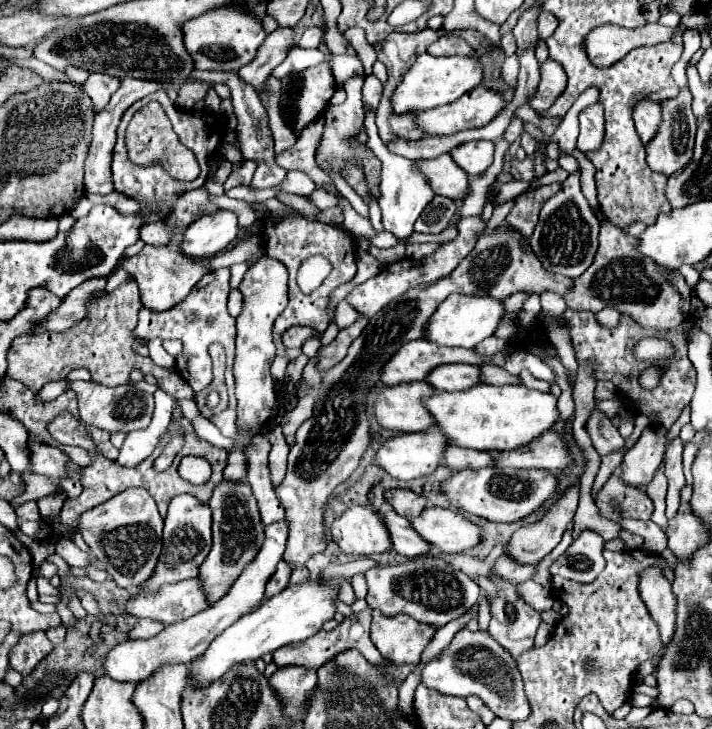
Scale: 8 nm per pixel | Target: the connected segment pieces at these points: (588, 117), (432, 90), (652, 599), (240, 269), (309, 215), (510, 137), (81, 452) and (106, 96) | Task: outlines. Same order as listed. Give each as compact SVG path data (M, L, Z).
M593 103L579 113L579 151L595 151L603 141L603 117L601 103Z
M423 53L417 57L415 65L405 73L403 81L395 89L391 103L395 113L405 111L425 111L439 105L447 105L451 101L457 101L461 95L471 91L473 87L481 85L483 81L483 65L479 57L473 55L453 55L453 57L433 57L429 53Z
M645 569L641 573L639 593L651 617L659 625L663 645L667 645L671 633L675 631L675 595L671 593L671 585L659 569Z
M241 263L241 265L231 265L229 269L231 269L231 289L237 289L239 283L243 281L245 271L249 269L249 265L247 263Z
M283 189L277 191L277 199L289 207L293 207L295 211L299 211L307 221L317 221L319 217L319 209L313 205L313 201L309 197L299 197L299 195L293 195L293 193L287 193Z
M515 117L515 121L511 121L511 125L507 127L507 133L503 133L503 139L507 141L507 143L515 143L515 139L517 137L521 137L521 133L525 131L523 129L523 119L519 119L519 117Z
M57 445L57 447L63 449L65 453L69 453L69 457L71 457L71 461L75 465L79 465L79 467L91 465L91 457L89 457L89 453L83 447L67 447L67 445Z
M91 73L89 79L83 83L83 89L95 103L99 103L99 109L103 109L103 105L107 105L115 89L119 89L119 81L115 81L115 77Z

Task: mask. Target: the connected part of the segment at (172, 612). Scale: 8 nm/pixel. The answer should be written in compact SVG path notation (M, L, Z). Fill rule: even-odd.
M199 579L179 581L175 585L163 585L157 593L137 593L127 603L127 613L143 619L163 621L165 625L183 621L203 609L207 609L209 599L203 591Z

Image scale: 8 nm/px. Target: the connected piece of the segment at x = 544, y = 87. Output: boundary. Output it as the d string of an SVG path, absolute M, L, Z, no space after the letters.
M545 61L541 65L541 83L537 89L537 95L531 99L531 105L535 111L547 111L557 97L565 91L567 87L567 75L563 73L563 69L559 69L559 65L555 65L555 61Z

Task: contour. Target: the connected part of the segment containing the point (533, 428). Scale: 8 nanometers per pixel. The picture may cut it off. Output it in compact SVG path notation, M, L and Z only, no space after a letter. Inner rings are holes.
M477 385L463 393L435 393L425 399L437 425L449 437L451 445L463 445L479 451L513 451L537 441L559 421L557 399L551 393L527 389L525 385Z

